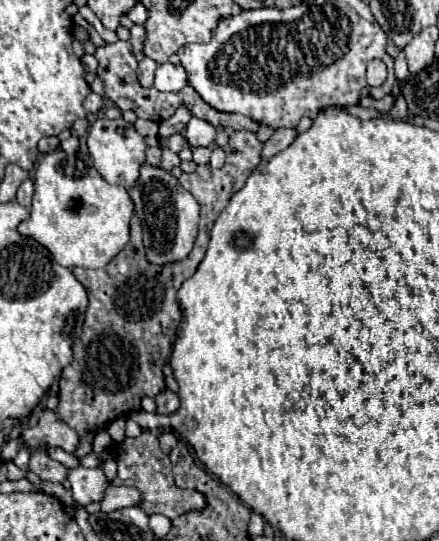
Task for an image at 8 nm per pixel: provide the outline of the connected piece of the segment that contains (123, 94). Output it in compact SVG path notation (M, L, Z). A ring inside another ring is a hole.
M117 40L113 44L105 44L99 46L95 52L95 58L99 62L97 68L97 76L103 80L105 86L105 96L119 108L119 110L133 110L137 114L137 118L143 120L153 120L153 122L161 122L167 120L175 114L175 110L181 106L183 98L179 98L179 94L171 94L171 92L159 92L155 88L143 88L137 80L137 60L131 48L129 40Z

